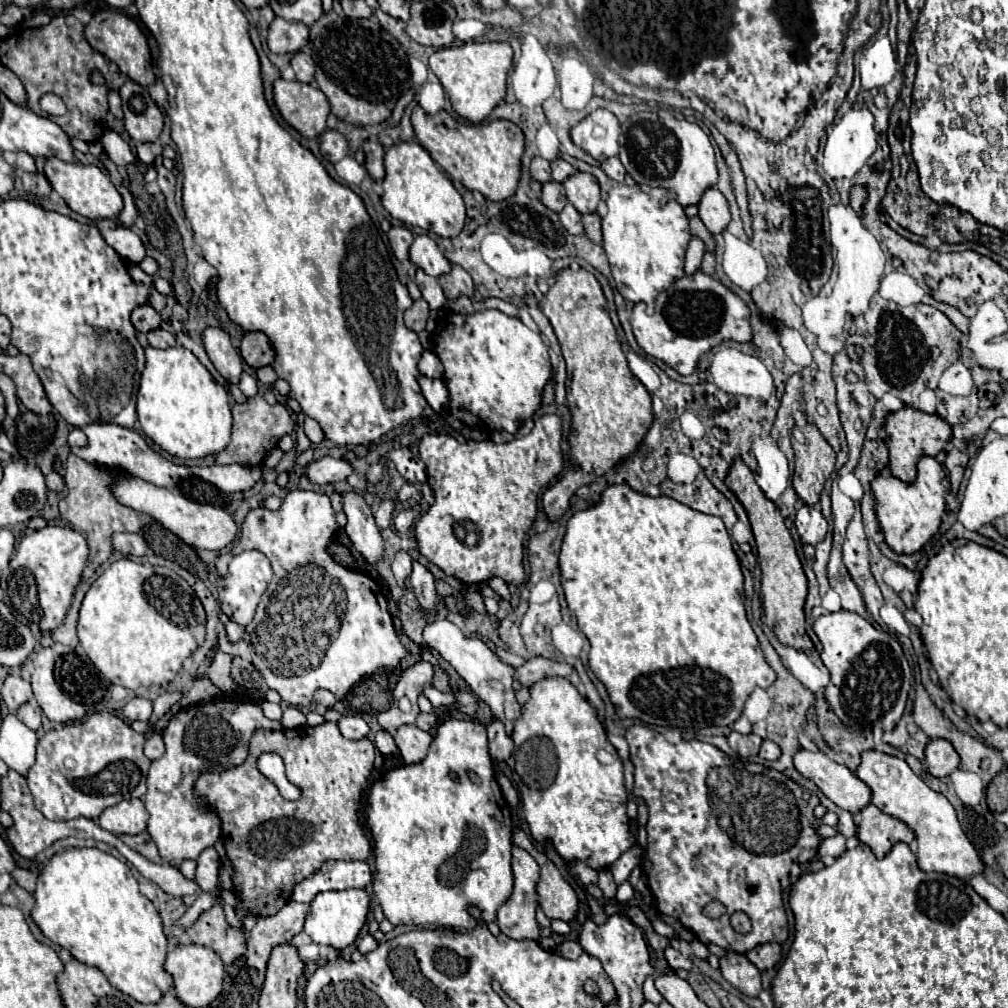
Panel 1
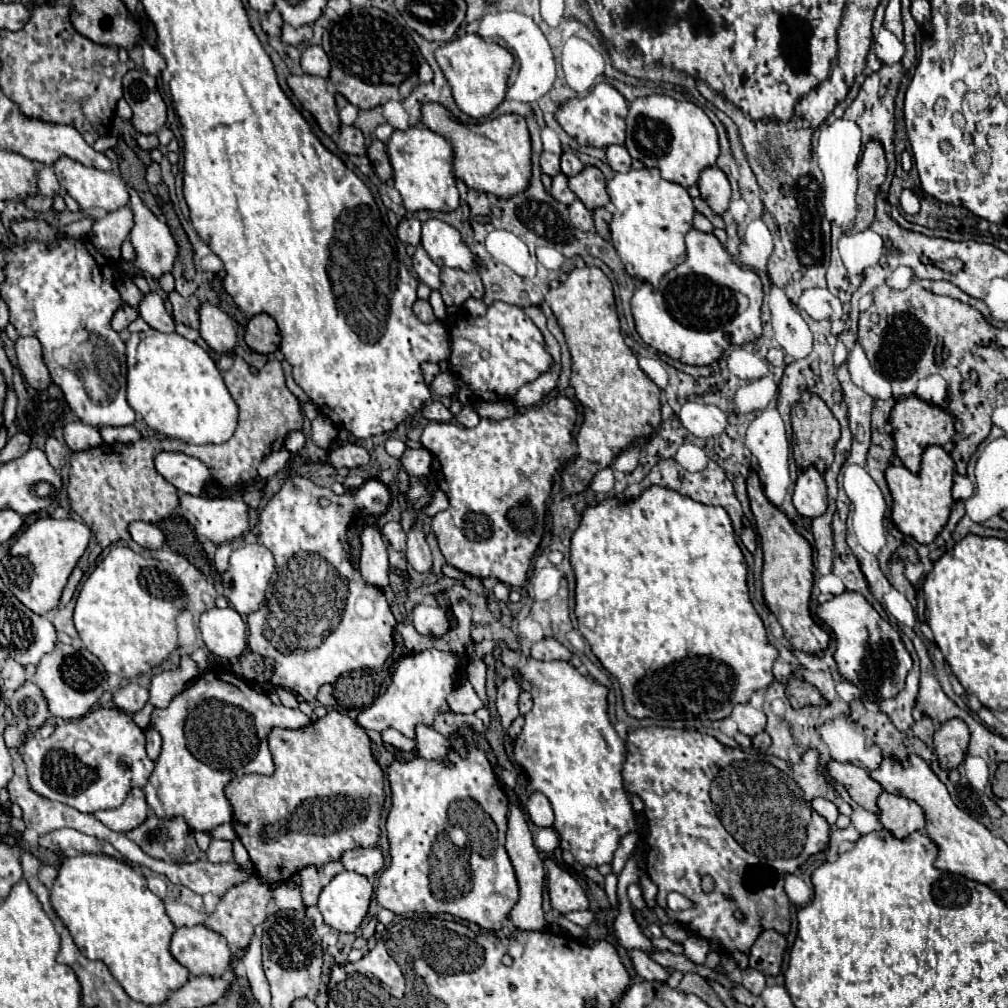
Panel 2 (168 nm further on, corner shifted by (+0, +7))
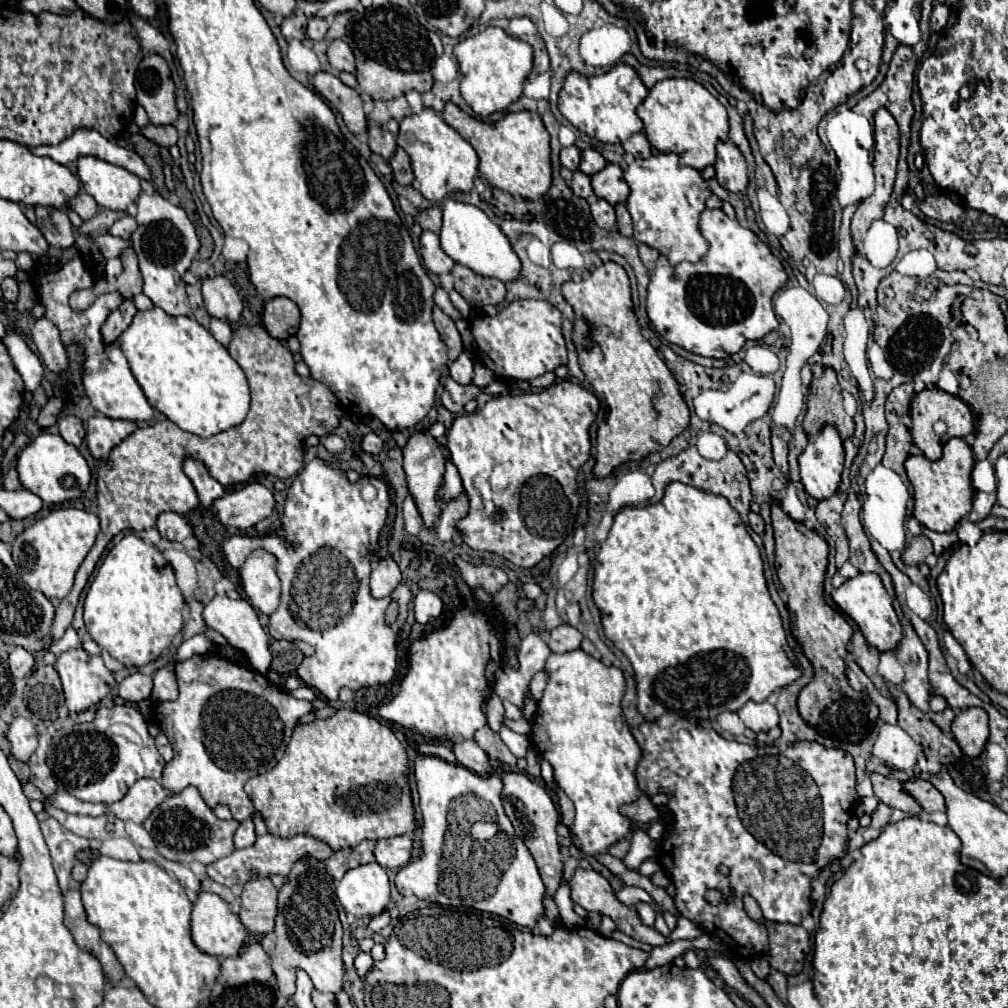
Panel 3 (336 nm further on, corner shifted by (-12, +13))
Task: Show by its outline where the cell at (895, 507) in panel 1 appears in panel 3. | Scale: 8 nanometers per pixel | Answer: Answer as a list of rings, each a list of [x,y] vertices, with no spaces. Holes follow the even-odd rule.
[[[949,439],[943,447],[943,455],[939,461],[927,461],[923,455],[909,457],[905,461],[905,471],[913,485],[913,499],[915,499],[913,515],[921,525],[937,533],[947,533],[953,531],[955,525],[971,511],[973,463],[975,459],[965,439]]]

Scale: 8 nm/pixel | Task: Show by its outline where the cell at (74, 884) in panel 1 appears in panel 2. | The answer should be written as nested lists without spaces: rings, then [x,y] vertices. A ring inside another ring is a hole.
[[[77,855],[65,859],[51,889],[51,903],[61,915],[65,927],[71,931],[71,937],[83,951],[83,955],[103,961],[133,1001],[145,1003],[149,1007],[161,1005],[171,997],[173,991],[187,983],[189,971],[181,963],[177,963],[177,959],[169,951],[169,941],[175,927],[165,911],[165,903],[161,897],[149,891],[145,877],[133,871],[127,863],[107,855]]]

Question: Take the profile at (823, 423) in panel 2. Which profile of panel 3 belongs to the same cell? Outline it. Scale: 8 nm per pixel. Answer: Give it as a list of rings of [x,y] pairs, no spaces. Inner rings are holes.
[[[825,369],[821,379],[811,381],[811,395],[807,395],[807,415],[803,429],[807,435],[819,435],[825,425],[835,425],[841,439],[853,437],[855,421],[843,409],[841,387],[837,383],[835,371]]]

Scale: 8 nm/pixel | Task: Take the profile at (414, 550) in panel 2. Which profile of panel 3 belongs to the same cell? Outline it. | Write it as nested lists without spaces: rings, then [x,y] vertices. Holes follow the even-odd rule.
[[[423,431],[413,433],[403,449],[403,469],[409,485],[409,495],[413,497],[423,517],[423,523],[427,529],[433,529],[441,517],[441,511],[447,507],[447,503],[439,497],[439,489],[443,485],[443,473],[445,473],[445,459],[439,451],[437,441],[433,437],[427,437]]]

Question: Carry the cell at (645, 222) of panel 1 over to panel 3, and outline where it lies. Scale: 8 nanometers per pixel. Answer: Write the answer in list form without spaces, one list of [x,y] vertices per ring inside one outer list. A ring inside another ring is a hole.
[[[659,153],[649,159],[635,159],[623,173],[631,195],[627,209],[633,219],[633,239],[649,245],[669,259],[671,265],[681,261],[699,261],[707,253],[709,243],[699,233],[699,215],[705,209],[707,183],[697,169],[681,167],[675,153]]]

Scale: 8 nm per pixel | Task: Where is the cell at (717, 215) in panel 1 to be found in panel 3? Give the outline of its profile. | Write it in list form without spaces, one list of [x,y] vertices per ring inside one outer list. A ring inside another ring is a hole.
[[[731,143],[717,145],[715,179],[719,185],[731,193],[743,193],[747,189],[747,165],[741,151]]]

